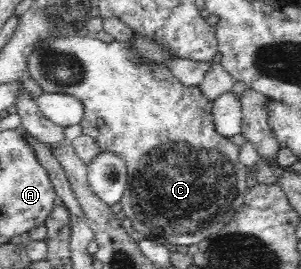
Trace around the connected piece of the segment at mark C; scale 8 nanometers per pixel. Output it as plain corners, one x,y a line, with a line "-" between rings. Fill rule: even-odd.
56,34
51,37
44,37
33,46
32,51
33,53
29,53
26,61
25,75
31,77
33,81
37,81
45,93
62,93
63,95
76,97
81,101
84,107
84,114
80,121
82,134
92,137
103,153
107,151
125,161
128,169
129,187
125,190
125,197
121,197
121,205
125,211
130,231
139,231
146,238
162,239
168,243
175,243
175,245
190,246
198,245
206,238
214,237
221,229
225,228
225,225
229,224
229,221
232,221
232,218
237,214
246,198
246,191
248,190
246,186
246,167
238,160
238,146
217,133
212,114
214,104
205,99
199,86
189,87
183,85
173,75
173,72
168,67
168,63
153,63
148,61
148,59
144,59
144,57
140,57
133,44
116,40
106,43
91,34
84,37
78,34
73,34
72,36

